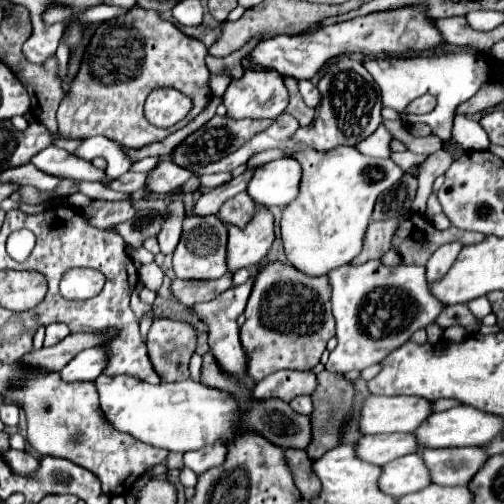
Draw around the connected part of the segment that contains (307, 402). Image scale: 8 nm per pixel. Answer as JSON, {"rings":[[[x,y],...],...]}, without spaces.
{"rings":[[[295,396],[291,400],[291,406],[293,406],[293,410],[299,410],[303,414],[311,414],[313,412],[313,400],[311,400],[311,396]]]}

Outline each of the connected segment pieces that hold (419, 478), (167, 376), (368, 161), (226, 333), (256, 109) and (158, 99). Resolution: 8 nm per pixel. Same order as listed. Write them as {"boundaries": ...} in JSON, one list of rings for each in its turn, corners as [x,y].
{"boundaries":[[[[409,454],[385,464],[379,478],[379,488],[395,498],[419,492],[427,484],[431,484],[431,474],[427,474],[427,466],[423,466],[421,454]]],[[[157,318],[149,328],[147,352],[161,382],[189,378],[189,360],[197,348],[197,330],[181,320]]],[[[283,112],[275,120],[275,124],[269,126],[265,132],[257,134],[251,142],[241,146],[237,152],[221,158],[219,162],[199,168],[195,176],[231,172],[239,164],[245,164],[257,152],[269,148],[291,150],[293,158],[299,160],[303,166],[303,180],[299,196],[285,208],[281,218],[281,238],[285,246],[285,256],[287,262],[293,264],[297,270],[309,276],[325,276],[329,270],[349,264],[361,252],[363,234],[367,230],[377,196],[389,186],[393,186],[403,176],[403,170],[391,160],[363,156],[355,148],[347,146],[327,150],[329,154],[325,154],[311,150],[305,144],[295,144],[291,142],[291,134],[299,127],[299,122],[293,116]]],[[[253,276],[241,284],[241,286],[235,286],[223,294],[219,294],[215,300],[211,302],[203,302],[199,306],[195,306],[197,314],[209,324],[209,346],[215,354],[215,358],[219,360],[219,364],[223,366],[223,370],[227,370],[229,374],[241,374],[243,372],[243,360],[245,360],[245,350],[239,342],[239,326],[237,326],[237,316],[243,314],[245,310],[245,304],[247,304],[247,298],[249,298],[249,292],[251,292],[251,286],[253,286]]],[[[247,68],[243,78],[229,84],[223,94],[227,116],[231,118],[277,118],[289,104],[289,92],[283,84],[283,76],[271,68]]],[[[155,88],[145,102],[145,118],[159,126],[171,128],[191,112],[191,98],[175,88]]]]}

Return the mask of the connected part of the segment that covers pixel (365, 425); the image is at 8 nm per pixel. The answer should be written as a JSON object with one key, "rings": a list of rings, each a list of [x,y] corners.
{"rings":[[[369,396],[361,408],[363,434],[415,432],[433,412],[433,402],[419,396]]]}

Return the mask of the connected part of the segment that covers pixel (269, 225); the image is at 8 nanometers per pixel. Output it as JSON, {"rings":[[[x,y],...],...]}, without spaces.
{"rings":[[[255,204],[255,214],[245,228],[229,228],[227,266],[229,272],[253,268],[259,264],[275,242],[275,216],[267,206]]]}

